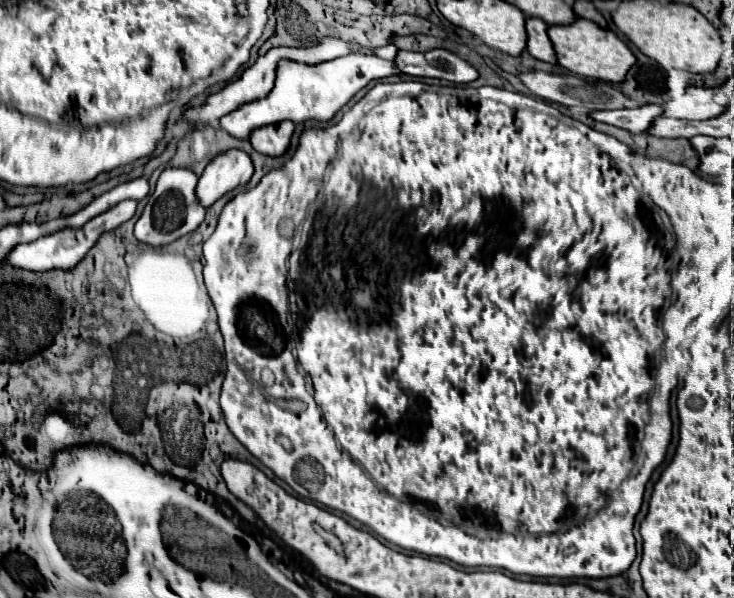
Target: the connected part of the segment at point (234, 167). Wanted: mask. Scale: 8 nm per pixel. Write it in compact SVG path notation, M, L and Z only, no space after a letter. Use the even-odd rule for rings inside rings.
M229 150L229 154L219 154L217 158L213 158L213 162L209 162L209 166L205 168L203 176L199 178L197 198L207 208L215 200L219 200L225 192L235 190L235 188L247 184L251 180L251 176L253 176L253 162L251 162L247 152L243 152L243 150Z

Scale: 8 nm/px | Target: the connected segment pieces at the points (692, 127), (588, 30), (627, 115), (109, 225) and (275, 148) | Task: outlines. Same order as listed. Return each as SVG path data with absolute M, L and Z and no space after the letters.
M657 118L657 122L653 122L653 130L645 130L645 132L659 138L693 138L697 134L717 136L715 120L717 118L689 122L689 120L675 120L675 118Z
M577 18L573 24L567 26L549 26L549 40L553 42L557 64L583 78L623 82L627 70L635 64L633 52L621 38L617 38L617 34L613 34L611 30L603 30L595 22L585 18Z
M647 104L641 108L631 108L631 110L595 110L589 112L589 116L597 122L605 122L623 130L629 130L633 134L643 132L659 114L661 114L661 106L655 104Z
M125 200L125 202L119 202L117 206L109 208L107 212L95 216L93 220L89 220L85 226L81 228L63 228L55 234L49 234L49 236L43 236L35 242L29 242L29 244L19 244L17 248L13 248L1 264L9 264L9 266L17 266L17 268L25 268L25 270L33 270L33 272L45 272L45 270L51 270L51 268L73 268L85 254L87 250L99 240L99 236L107 230L115 230L119 224L127 222L133 214L135 214L135 208L137 208L137 200Z
M277 122L273 126L261 126L253 130L249 140L257 152L267 156L281 156L289 146L293 130L295 130L293 122Z

